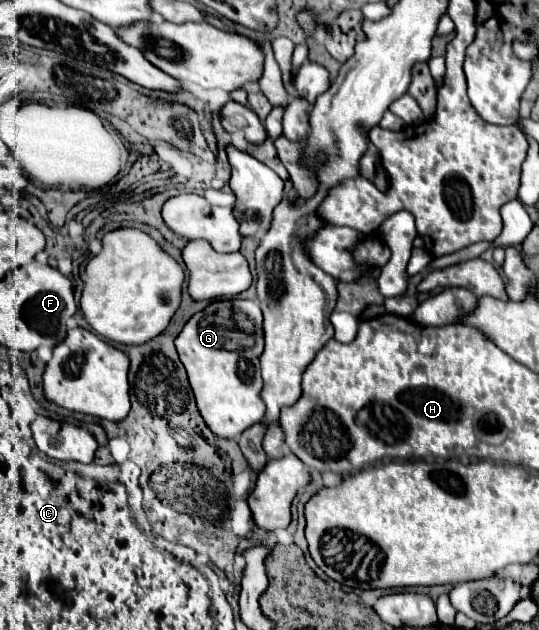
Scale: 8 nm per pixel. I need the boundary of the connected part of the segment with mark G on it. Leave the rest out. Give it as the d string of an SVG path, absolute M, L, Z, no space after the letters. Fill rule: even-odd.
M216 300L208 304L202 312L194 314L182 332L176 338L176 350L180 354L180 362L188 372L190 386L196 396L198 410L202 418L208 422L208 428L222 438L236 438L246 428L264 420L266 406L260 398L264 388L264 380L260 376L260 354L264 350L264 326L262 326L262 310L254 300Z

